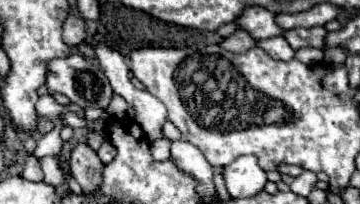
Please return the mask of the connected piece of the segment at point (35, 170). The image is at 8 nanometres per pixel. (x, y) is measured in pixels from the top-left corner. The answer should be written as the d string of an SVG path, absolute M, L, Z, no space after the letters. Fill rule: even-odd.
M26 156L26 164L24 164L24 178L32 182L42 181L44 176L41 169L41 162L34 156Z

